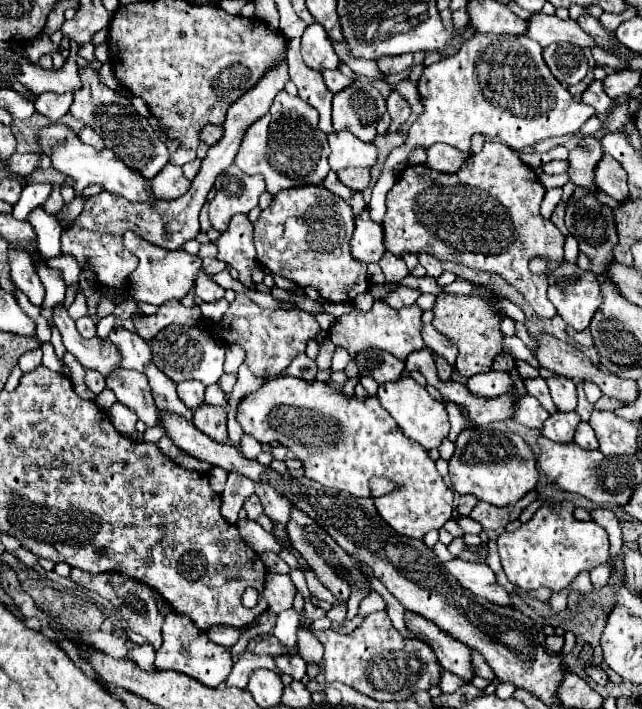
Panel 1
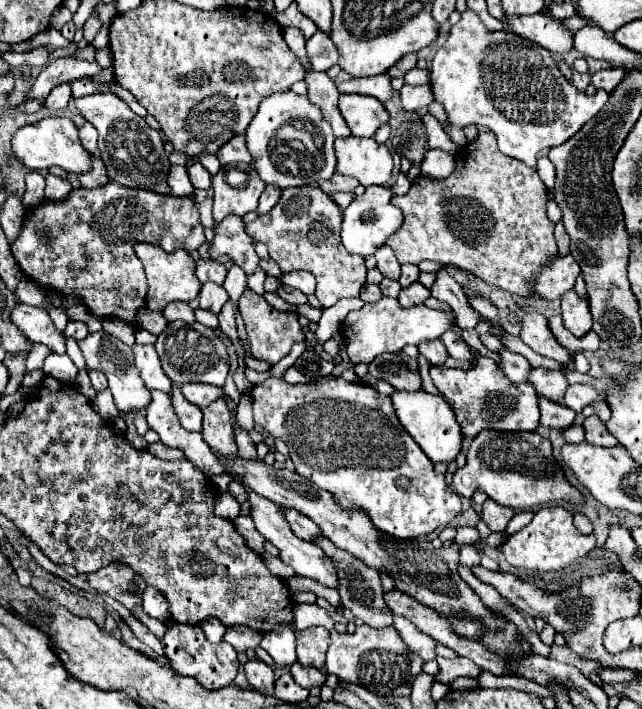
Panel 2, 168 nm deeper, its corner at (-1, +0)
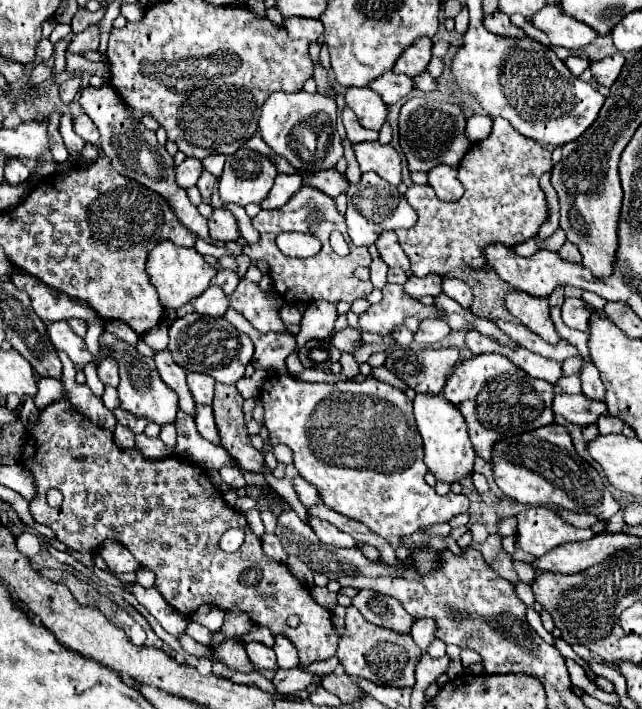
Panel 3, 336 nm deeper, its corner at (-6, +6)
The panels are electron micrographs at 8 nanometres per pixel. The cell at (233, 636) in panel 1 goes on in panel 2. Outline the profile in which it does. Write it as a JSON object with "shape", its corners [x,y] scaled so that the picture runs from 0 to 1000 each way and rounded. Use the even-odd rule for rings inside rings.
{"shape":[[[326,872],[322,877],[313,877],[310,883],[316,883],[316,891],[319,891],[319,897],[322,897],[322,903],[326,903],[329,908],[344,906],[347,897],[350,897],[350,891],[354,891],[354,883],[350,883],[347,877],[335,874],[335,872]]]}

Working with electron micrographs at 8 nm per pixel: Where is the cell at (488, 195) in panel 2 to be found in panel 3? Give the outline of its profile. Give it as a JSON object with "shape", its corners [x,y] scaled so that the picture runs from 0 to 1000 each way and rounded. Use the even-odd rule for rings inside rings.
{"shape":[[[769,166],[766,189],[757,197],[741,200],[726,214],[720,231],[713,234],[713,251],[723,260],[726,274],[710,288],[682,282],[670,262],[639,262],[636,271],[629,274],[636,288],[651,299],[651,313],[645,322],[617,324],[617,330],[620,330],[623,347],[639,364],[639,378],[645,389],[667,389],[670,384],[685,384],[692,389],[710,378],[741,381],[741,378],[757,375],[754,350],[763,341],[785,341],[791,347],[804,347],[810,341],[819,341],[822,336],[832,336],[838,330],[838,322],[854,305],[850,279],[838,262],[838,254],[857,237],[860,237],[860,223],[857,223],[854,209],[835,203],[832,197],[810,192],[791,169]]]}

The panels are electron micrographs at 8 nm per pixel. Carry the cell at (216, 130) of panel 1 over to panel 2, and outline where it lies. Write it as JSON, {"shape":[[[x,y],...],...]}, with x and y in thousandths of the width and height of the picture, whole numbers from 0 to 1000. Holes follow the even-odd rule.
{"shape":[[[366,192],[357,200],[350,200],[341,212],[338,212],[338,223],[341,228],[350,231],[372,231],[372,228],[391,228],[391,220],[385,217],[382,209],[382,192]]]}

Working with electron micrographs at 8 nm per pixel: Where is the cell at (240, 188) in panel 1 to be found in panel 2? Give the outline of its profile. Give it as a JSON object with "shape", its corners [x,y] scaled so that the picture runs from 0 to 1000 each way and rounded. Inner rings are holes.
{"shape":[[[375,228],[372,234],[344,234],[332,248],[332,307],[344,313],[357,302],[382,305],[391,296],[400,296],[413,257],[403,254],[391,231]]]}

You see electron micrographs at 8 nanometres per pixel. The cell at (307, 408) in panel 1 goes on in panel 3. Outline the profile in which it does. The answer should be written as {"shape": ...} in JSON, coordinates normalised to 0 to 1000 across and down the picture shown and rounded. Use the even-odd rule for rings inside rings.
{"shape":[[[421,530],[405,561],[411,567],[411,595],[421,609],[421,626],[445,626],[458,635],[458,657],[474,677],[492,685],[502,708],[548,733],[570,739],[579,750],[601,762],[617,762],[648,748],[688,739],[729,719],[729,702],[723,697],[685,700],[673,685],[664,683],[660,635],[657,621],[645,595],[642,567],[636,559],[614,544],[573,530],[564,539],[474,539],[458,530]]]}

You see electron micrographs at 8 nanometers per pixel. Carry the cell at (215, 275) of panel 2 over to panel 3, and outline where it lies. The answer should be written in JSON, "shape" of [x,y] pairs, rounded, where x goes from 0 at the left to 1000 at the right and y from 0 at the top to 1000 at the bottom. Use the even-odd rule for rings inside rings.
{"shape":[[[343,381],[330,398],[333,398],[336,403],[343,403],[352,417],[358,417],[358,415],[368,409],[368,403],[371,403],[374,395],[371,395],[368,384],[361,384],[361,381]]]}

